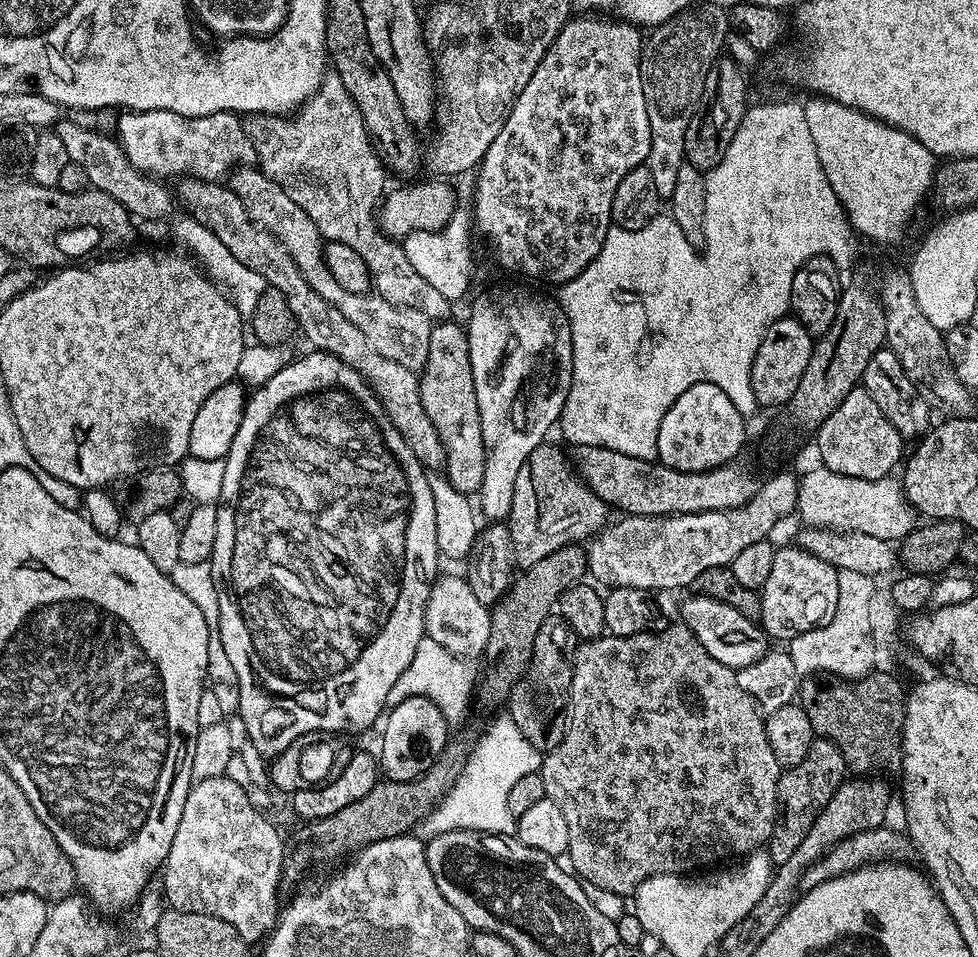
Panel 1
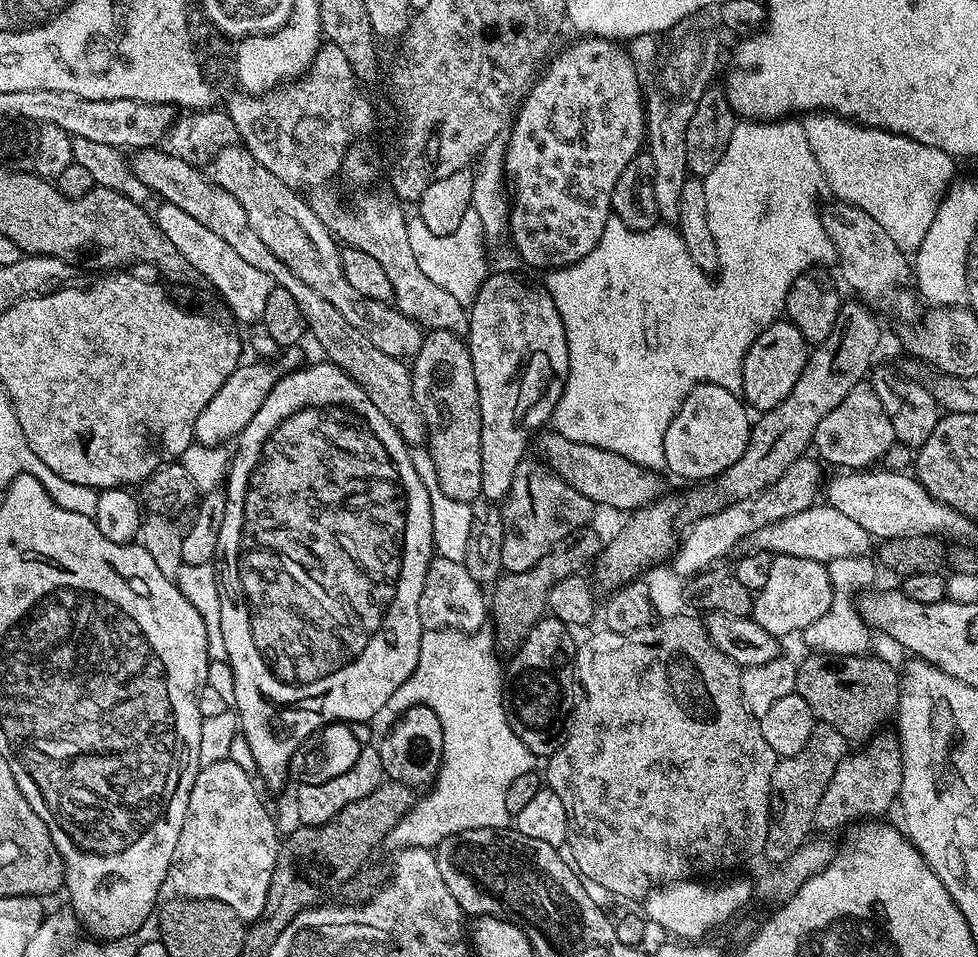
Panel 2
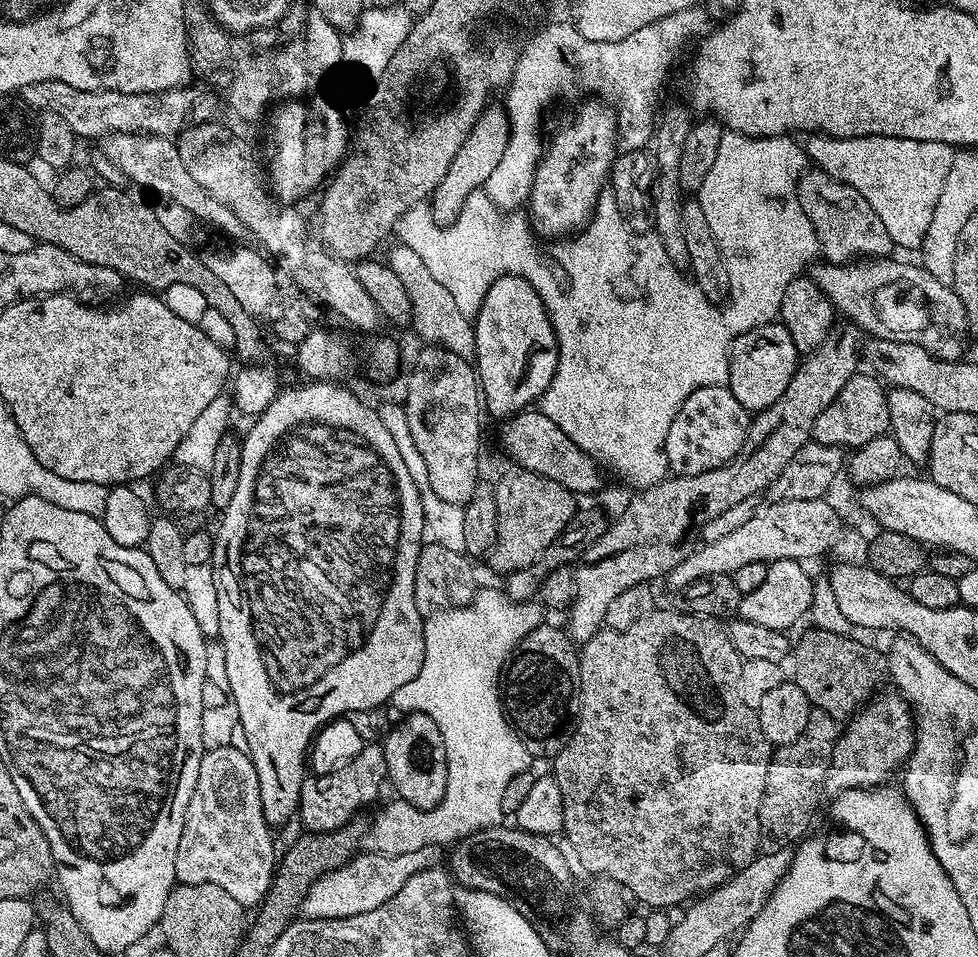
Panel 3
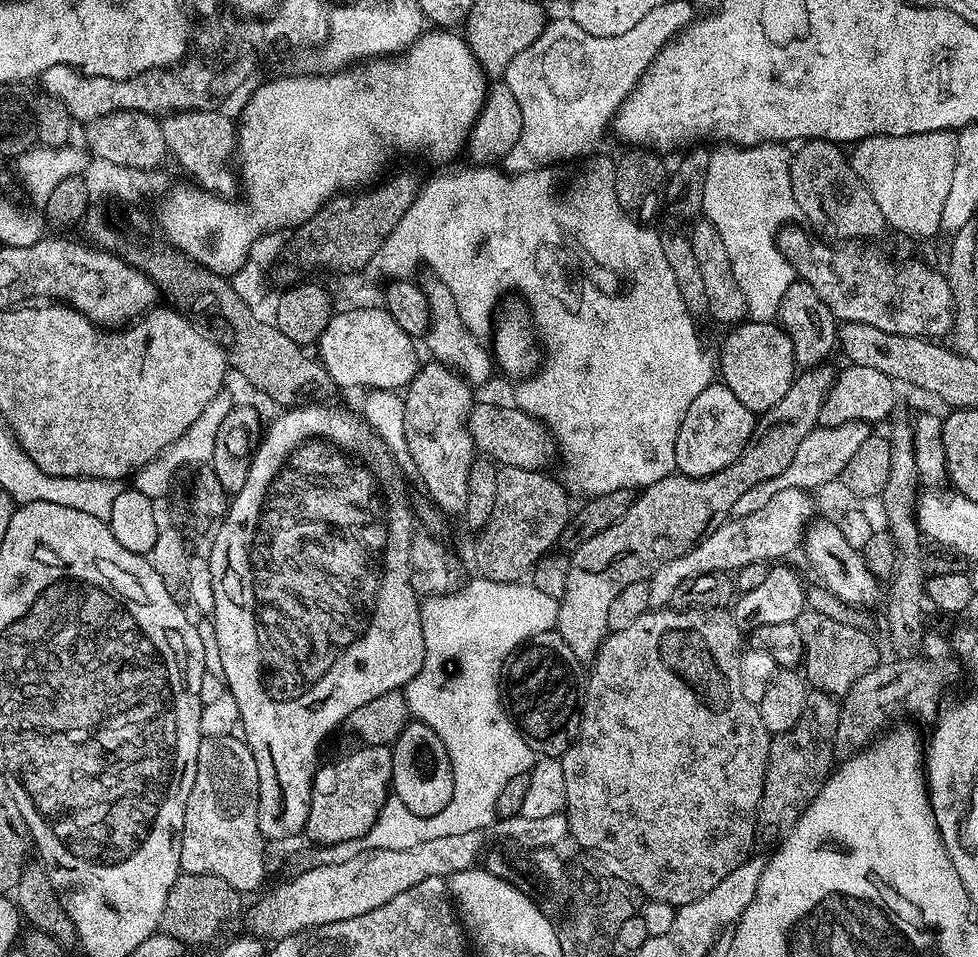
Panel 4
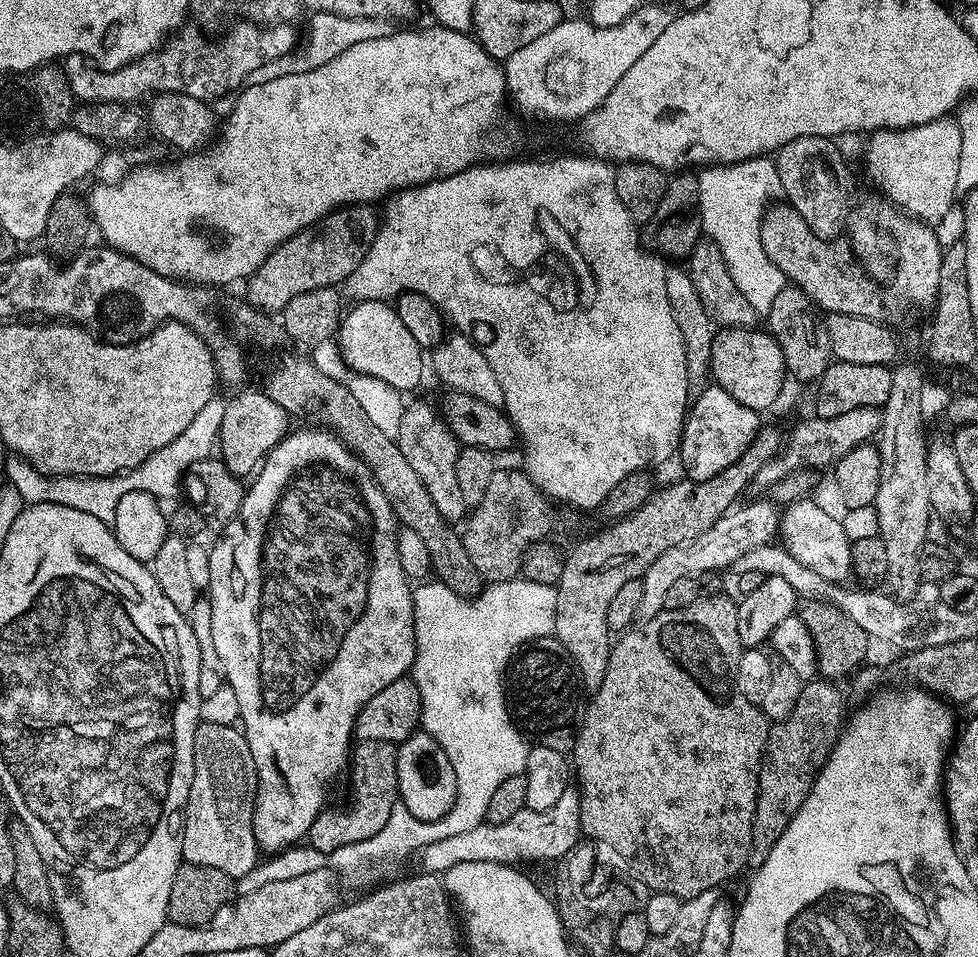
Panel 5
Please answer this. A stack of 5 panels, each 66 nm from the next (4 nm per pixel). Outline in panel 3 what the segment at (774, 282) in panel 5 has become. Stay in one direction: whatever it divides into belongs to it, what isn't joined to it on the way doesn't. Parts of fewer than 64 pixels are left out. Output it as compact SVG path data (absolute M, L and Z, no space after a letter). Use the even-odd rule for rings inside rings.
M725 131L722 138L722 146L718 146L718 158L714 158L714 166L710 169L712 176L706 174L708 184L702 182L698 193L698 199L704 206L706 222L710 222L710 230L714 230L714 238L724 236L736 226L754 226L748 228L750 242L762 244L760 248L766 248L776 254L776 304L782 306L782 294L786 294L786 286L805 271L806 266L821 255L820 240L816 236L816 227L806 218L806 214L800 205L799 194L796 185L800 177L806 171L806 152L801 141L786 136L747 136L741 132Z

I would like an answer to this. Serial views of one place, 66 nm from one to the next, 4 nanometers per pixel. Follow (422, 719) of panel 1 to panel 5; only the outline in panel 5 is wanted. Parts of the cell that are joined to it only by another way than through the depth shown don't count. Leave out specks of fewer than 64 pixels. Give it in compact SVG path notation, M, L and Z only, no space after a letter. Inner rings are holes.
M423 730L412 733L412 737L398 745L398 786L399 803L414 814L416 820L437 820L442 818L454 806L456 797L456 779L454 766L450 758L438 746L438 742Z

